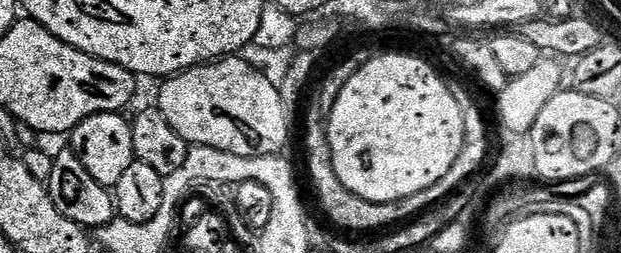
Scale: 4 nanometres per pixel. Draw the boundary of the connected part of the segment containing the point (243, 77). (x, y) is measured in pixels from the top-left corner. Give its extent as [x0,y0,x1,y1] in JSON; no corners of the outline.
[155,55,291,157]

